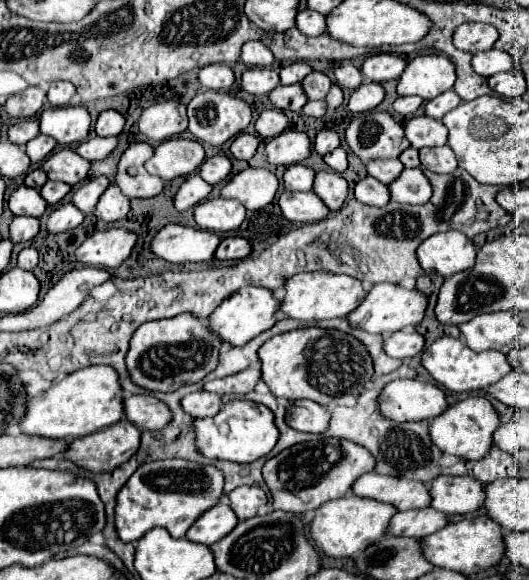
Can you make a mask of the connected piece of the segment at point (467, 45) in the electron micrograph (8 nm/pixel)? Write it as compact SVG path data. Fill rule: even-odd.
M463 23L455 29L455 35L453 35L455 47L467 53L493 49L497 39L499 39L497 29L487 23Z

